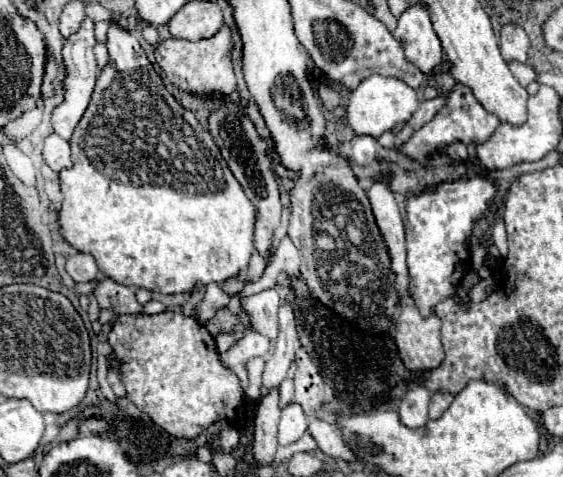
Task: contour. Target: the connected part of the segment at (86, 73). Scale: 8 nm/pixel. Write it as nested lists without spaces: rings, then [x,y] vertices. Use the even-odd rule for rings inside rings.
[[[85,18],[81,22],[81,28],[71,36],[67,38],[65,46],[63,46],[63,60],[65,60],[65,80],[63,80],[63,86],[65,86],[65,100],[63,104],[59,104],[53,112],[53,128],[55,132],[65,138],[65,140],[71,140],[71,134],[77,126],[77,122],[81,120],[89,100],[91,100],[91,94],[93,94],[93,88],[95,88],[95,78],[97,78],[97,64],[95,64],[95,54],[93,54],[93,48],[95,48],[97,40],[93,36],[93,20],[91,18]]]

